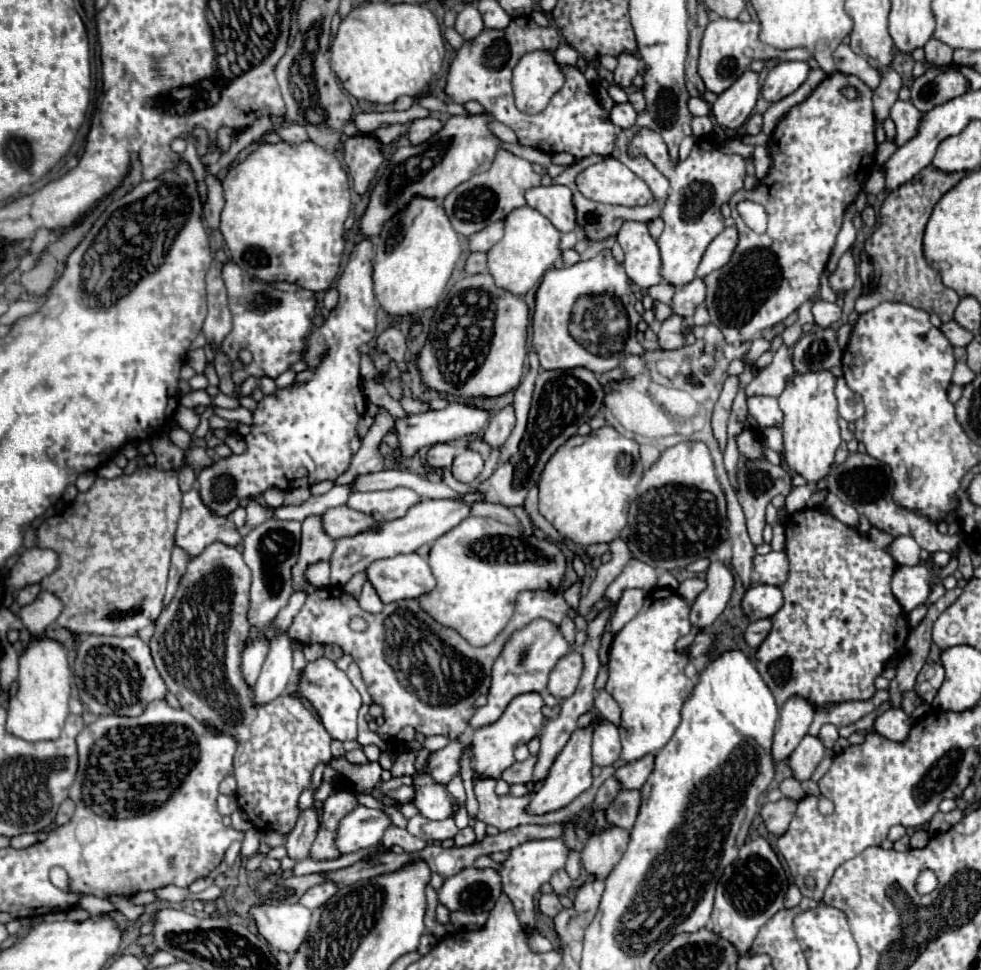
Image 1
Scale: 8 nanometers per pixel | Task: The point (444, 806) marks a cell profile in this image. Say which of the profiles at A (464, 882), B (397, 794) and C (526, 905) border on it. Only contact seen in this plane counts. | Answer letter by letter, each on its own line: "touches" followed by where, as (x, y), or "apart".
A: apart
B: touches (413, 789)
C: apart

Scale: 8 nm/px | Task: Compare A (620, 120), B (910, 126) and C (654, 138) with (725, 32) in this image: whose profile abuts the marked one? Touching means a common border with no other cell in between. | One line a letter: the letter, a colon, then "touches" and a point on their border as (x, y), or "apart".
A: apart
B: apart
C: apart

